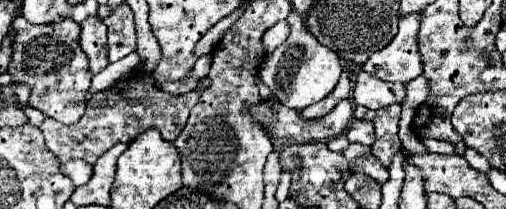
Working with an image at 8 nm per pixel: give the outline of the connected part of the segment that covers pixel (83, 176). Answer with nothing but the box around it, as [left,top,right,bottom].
[61,159,93,187]

